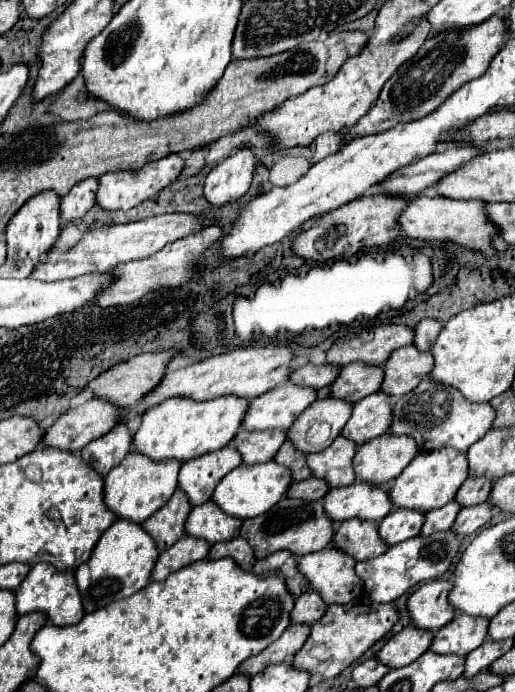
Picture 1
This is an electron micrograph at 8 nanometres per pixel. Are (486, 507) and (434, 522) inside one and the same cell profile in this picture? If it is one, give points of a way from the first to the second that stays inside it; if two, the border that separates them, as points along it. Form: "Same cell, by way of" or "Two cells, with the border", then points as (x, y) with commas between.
Two cells, with the border (453, 529), (455, 519), (458, 517), (458, 514), (462, 511), (463, 507)

